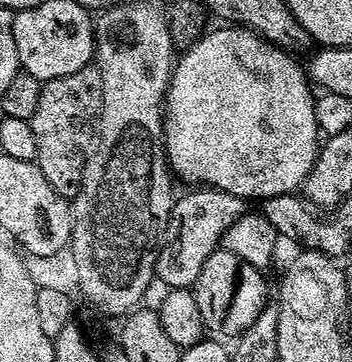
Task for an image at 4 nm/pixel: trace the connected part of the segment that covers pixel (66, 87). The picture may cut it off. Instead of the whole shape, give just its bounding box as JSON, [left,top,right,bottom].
[29,65,102,201]

